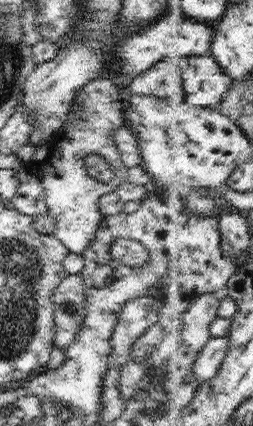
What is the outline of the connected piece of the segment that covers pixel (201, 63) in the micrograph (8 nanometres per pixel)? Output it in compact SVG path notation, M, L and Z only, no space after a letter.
M213 54L202 56L189 56L180 58L183 66L183 77L185 78L186 100L193 106L218 108L226 98L228 90L232 87L235 78L228 75L226 68L214 57Z

